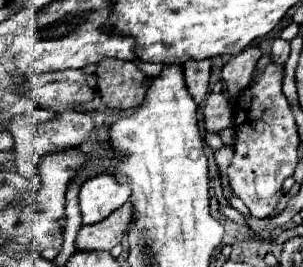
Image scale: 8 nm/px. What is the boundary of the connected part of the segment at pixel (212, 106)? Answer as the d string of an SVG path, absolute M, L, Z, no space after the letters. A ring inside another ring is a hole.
M210 93L204 107L204 127L210 133L220 133L234 127L234 107L228 103L224 93Z

